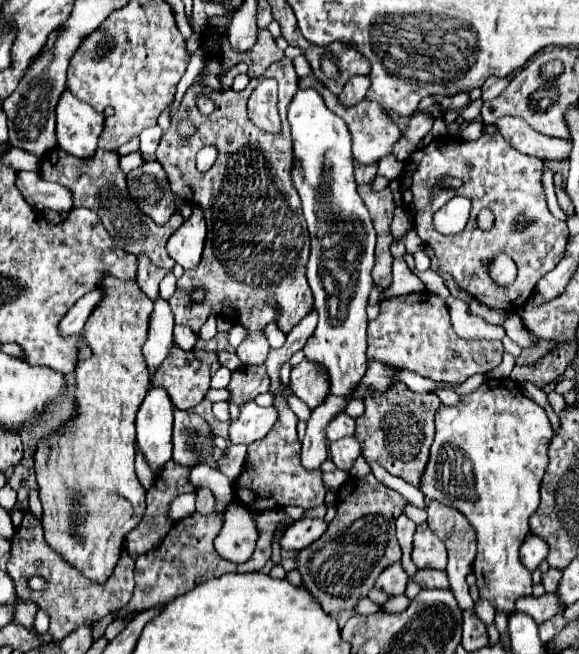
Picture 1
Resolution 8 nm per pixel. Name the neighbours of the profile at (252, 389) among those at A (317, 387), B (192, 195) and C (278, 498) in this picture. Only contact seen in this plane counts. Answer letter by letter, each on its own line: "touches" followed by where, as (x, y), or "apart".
A: apart
B: touches (254, 364)
C: touches (268, 376)

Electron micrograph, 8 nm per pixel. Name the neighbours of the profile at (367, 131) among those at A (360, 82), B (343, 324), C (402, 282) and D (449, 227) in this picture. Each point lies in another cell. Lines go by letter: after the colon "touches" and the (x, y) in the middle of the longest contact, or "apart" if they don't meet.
A: touches (348, 105)
B: touches (337, 115)
C: apart
D: apart

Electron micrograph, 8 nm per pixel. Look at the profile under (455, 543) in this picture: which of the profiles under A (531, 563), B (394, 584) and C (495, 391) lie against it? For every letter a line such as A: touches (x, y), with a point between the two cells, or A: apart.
A: apart
B: apart
C: touches (469, 523)

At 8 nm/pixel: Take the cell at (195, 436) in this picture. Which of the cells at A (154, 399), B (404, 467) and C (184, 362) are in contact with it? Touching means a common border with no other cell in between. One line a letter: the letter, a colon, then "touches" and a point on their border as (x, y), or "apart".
A: touches (172, 432)
B: apart
C: touches (182, 409)

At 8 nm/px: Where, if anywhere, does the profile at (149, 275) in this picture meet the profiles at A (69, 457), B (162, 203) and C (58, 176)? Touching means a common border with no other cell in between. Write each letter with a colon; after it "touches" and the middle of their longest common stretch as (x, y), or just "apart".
A: touches (142, 291)
B: apart
C: touches (153, 262)

